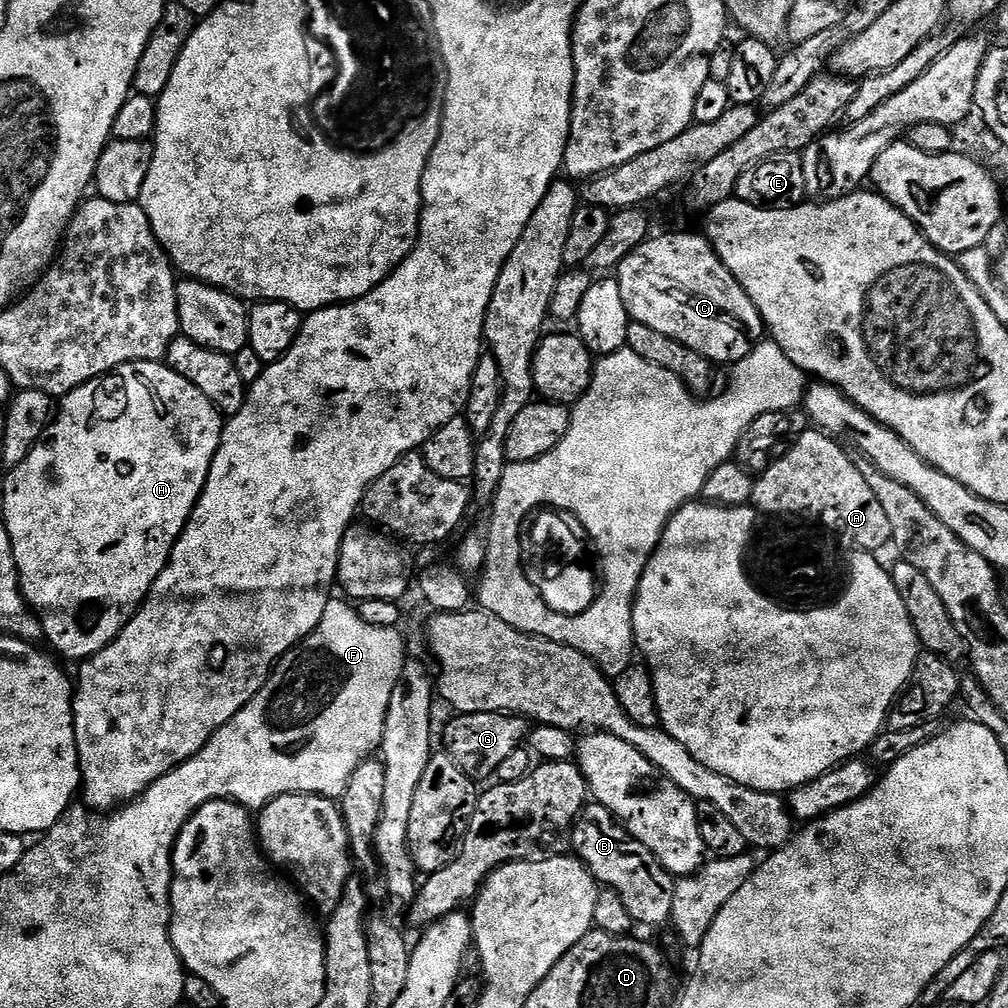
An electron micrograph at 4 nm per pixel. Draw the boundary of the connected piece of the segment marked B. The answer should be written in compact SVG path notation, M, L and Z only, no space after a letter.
M595 802L589 803L572 825L570 848L576 859L586 865L597 885L622 898L626 910L630 910L630 918L637 925L656 928L671 921L674 877L661 866L655 854L628 833L610 810Z

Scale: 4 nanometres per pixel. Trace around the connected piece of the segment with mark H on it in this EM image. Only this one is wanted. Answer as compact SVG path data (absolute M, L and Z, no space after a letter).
M135 360L129 364L118 366L99 380L86 382L81 388L75 388L69 396L59 401L58 411L49 423L44 437L30 450L30 454L17 468L11 469L4 480L4 512L2 519L6 522L6 530L10 534L10 542L14 550L14 562L20 579L20 592L28 607L35 612L44 631L43 639L52 643L53 653L65 656L68 660L83 662L98 654L107 644L113 644L116 636L139 612L147 600L154 582L168 565L170 554L178 542L180 535L192 517L194 506L206 486L206 478L210 474L210 466L214 462L214 454L220 445L224 433L225 417L212 405L210 398L194 386L194 382L186 382L182 374L178 374L167 363L159 360Z

